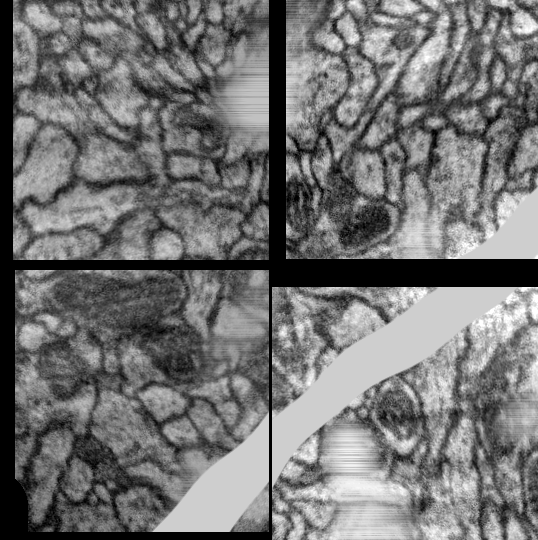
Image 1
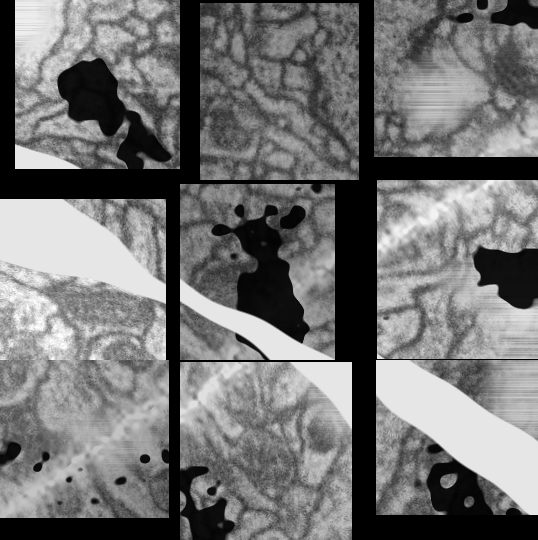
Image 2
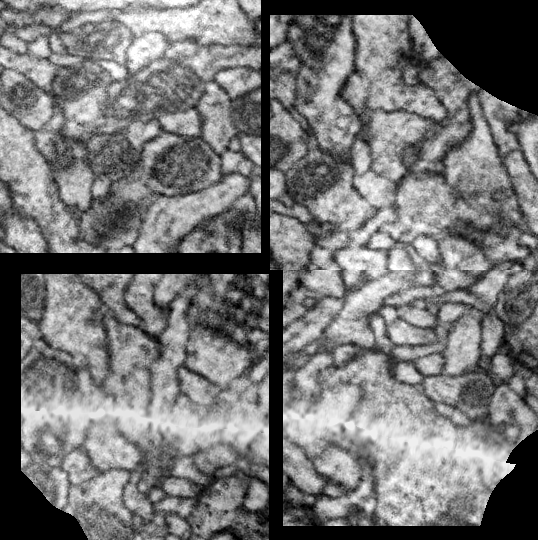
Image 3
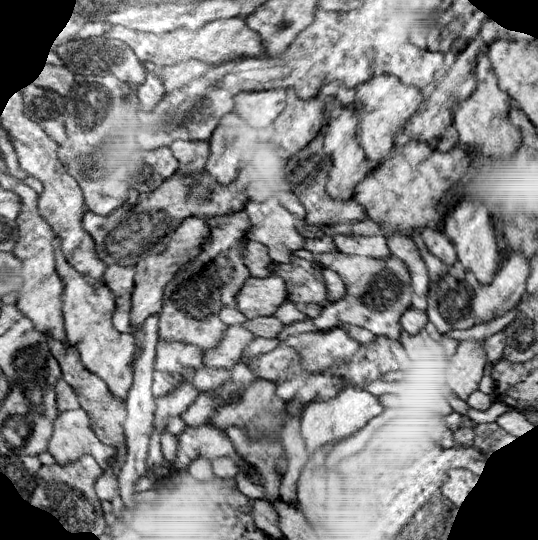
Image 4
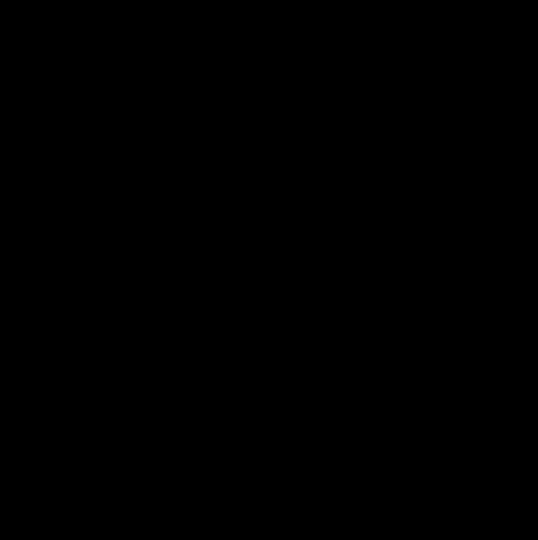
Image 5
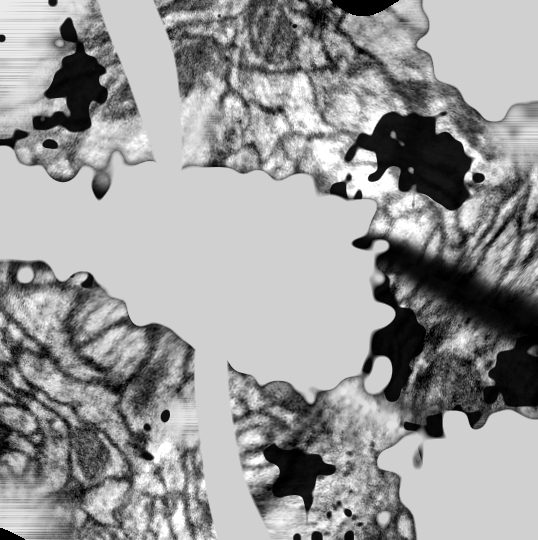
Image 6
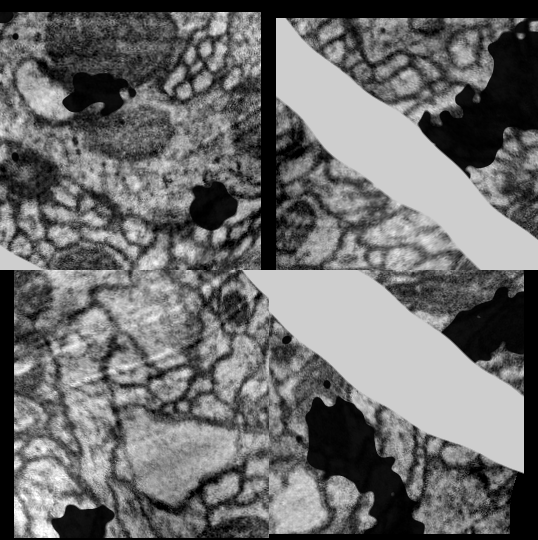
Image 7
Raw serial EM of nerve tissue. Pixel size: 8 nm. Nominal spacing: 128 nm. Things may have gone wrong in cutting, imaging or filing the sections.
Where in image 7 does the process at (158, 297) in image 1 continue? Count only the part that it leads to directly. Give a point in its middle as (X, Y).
(214, 344)

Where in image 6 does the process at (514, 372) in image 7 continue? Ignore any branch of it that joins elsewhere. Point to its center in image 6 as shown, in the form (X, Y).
(15, 441)

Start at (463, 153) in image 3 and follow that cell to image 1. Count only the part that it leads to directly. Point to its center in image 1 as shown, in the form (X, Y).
(49, 169)

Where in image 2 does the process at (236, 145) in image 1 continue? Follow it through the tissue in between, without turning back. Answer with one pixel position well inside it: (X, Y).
(243, 174)

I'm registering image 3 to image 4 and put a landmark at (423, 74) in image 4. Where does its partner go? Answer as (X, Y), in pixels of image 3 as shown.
(405, 105)

